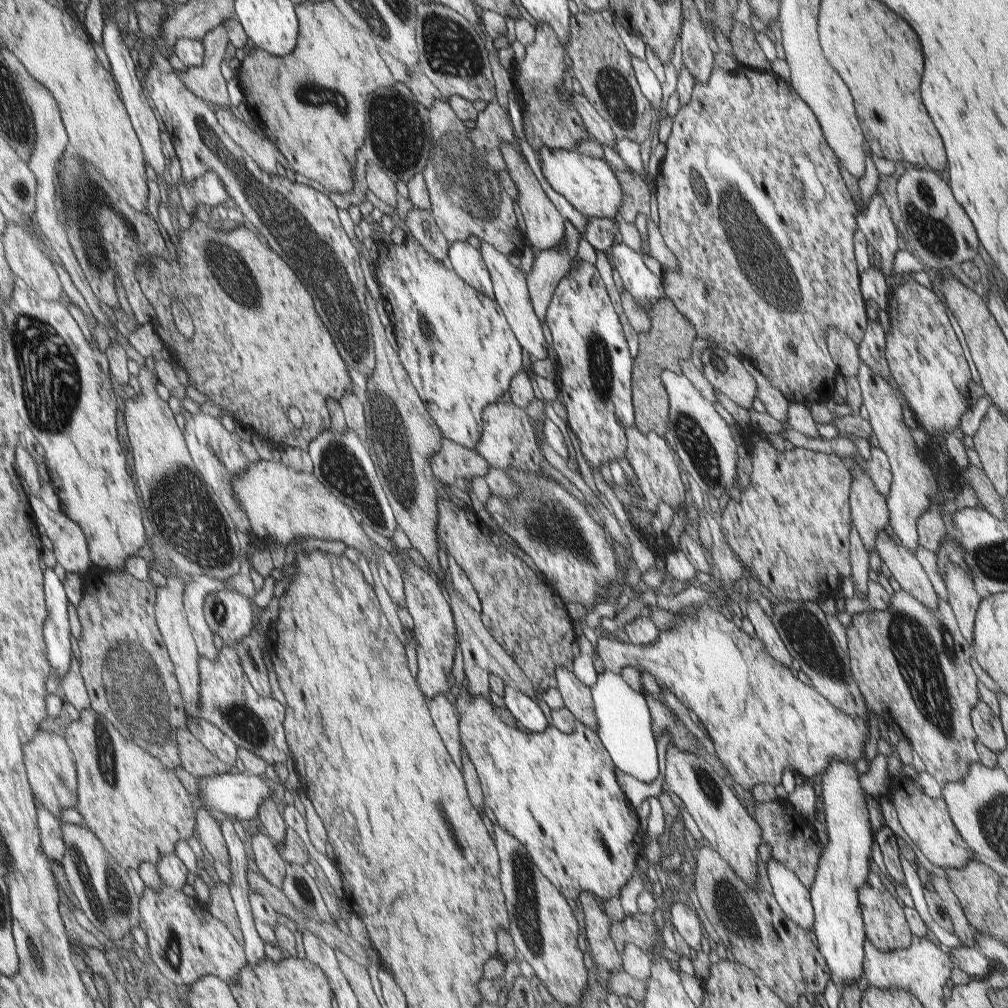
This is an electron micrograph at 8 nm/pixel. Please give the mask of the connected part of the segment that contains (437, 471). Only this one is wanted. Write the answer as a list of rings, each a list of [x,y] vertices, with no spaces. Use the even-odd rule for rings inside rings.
[[[449,439],[440,440],[440,449],[431,456],[431,472],[438,485],[460,484],[474,476],[483,476],[489,464],[479,454]]]

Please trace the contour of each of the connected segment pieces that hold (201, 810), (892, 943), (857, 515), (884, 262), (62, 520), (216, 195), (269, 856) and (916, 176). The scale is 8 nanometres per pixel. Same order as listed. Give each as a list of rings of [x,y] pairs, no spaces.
[[[205,806],[198,807],[197,816],[197,838],[214,859],[229,868],[231,857],[221,825],[217,824]]]
[[[873,872],[867,874],[867,882],[859,888],[858,900],[866,940],[877,950],[887,952],[909,946],[909,928],[903,910]]]
[[[850,464],[851,476],[851,524],[855,534],[859,535],[865,550],[874,550],[875,536],[889,526],[889,512],[887,502],[881,496],[871,478],[857,466]]]
[[[879,191],[875,192],[865,208],[863,214],[859,214],[859,230],[875,250],[877,258],[881,259],[881,271],[888,277],[892,270],[894,254],[897,248],[896,233],[889,210],[885,205],[883,197]]]
[[[29,497],[35,520],[43,526],[52,541],[54,556],[66,572],[82,574],[91,570],[93,560],[83,528],[61,510],[51,510],[40,497]]]
[[[209,170],[193,184],[183,181],[177,186],[184,210],[189,215],[195,215],[201,205],[211,208],[229,202],[229,192],[215,170]]]
[[[257,832],[248,843],[251,856],[254,857],[260,873],[277,888],[283,890],[287,878],[288,862],[279,854],[277,843],[269,834]]]
[[[906,166],[896,183],[899,212],[907,232],[907,250],[919,261],[937,272],[957,270],[960,264],[977,255],[978,238],[957,204],[949,186],[935,172],[926,168]]]

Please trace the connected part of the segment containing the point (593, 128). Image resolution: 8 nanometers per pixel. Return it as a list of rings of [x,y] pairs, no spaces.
[[[573,92],[571,100],[575,112],[579,114],[579,118],[583,121],[584,127],[587,128],[591,137],[600,145],[609,146],[615,151],[616,138],[613,136],[609,125],[601,118],[601,114],[597,114],[593,106],[581,94]]]

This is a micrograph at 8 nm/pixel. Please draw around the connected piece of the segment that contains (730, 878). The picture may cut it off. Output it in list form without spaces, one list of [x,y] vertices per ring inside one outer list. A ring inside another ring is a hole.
[[[699,843],[697,856],[695,857],[694,866],[694,891],[699,901],[699,908],[702,909],[703,915],[706,916],[706,920],[711,922],[713,926],[719,926],[717,922],[723,923],[723,932],[717,932],[721,938],[725,938],[725,934],[728,936],[728,950],[737,950],[737,962],[743,966],[747,966],[759,977],[759,980],[763,982],[771,992],[775,993],[775,996],[779,997],[779,1000],[783,998],[783,1001],[789,1000],[789,1005],[795,1006],[797,1004],[797,998],[811,998],[811,994],[819,994],[821,990],[825,989],[827,981],[831,981],[829,976],[829,968],[825,966],[825,960],[823,956],[819,954],[817,950],[817,944],[809,937],[809,932],[806,929],[797,926],[794,922],[791,922],[787,918],[782,910],[779,908],[775,897],[773,896],[767,874],[767,864],[756,865],[755,886],[749,888],[735,872],[733,868],[729,868],[729,864],[719,856],[718,852],[715,852],[706,843]]]

